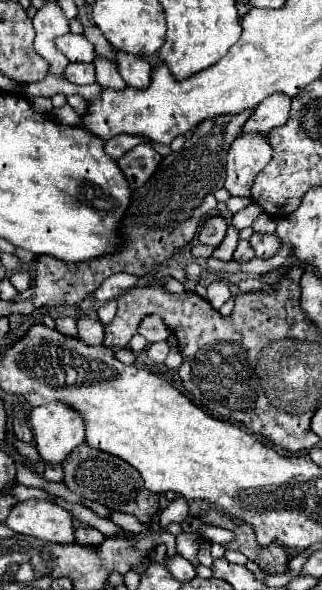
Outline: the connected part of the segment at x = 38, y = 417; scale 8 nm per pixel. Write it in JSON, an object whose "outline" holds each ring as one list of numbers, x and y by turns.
{"outline":[[63,403,35,407,27,415,35,435,35,447,45,463,59,465,77,445,85,441,83,417]]}

